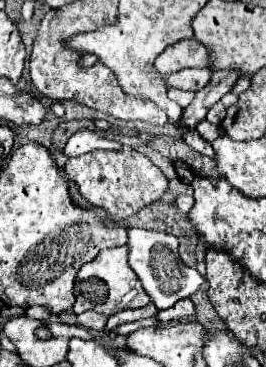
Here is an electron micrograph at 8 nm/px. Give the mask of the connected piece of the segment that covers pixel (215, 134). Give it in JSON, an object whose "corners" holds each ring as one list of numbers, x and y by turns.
{"corners":[[203,120,197,124,196,130,204,140,212,143,220,136,221,128,219,125,211,124,207,120]]}

